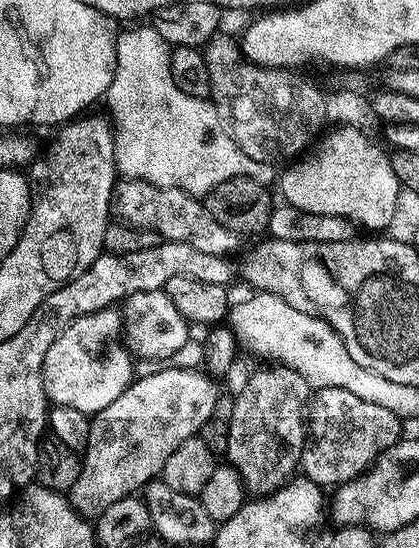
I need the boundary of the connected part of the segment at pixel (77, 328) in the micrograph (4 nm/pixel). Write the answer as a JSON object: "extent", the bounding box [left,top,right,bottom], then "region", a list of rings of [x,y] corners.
{"extent":[43,307,133,417],"region":[[[106,307],[103,311],[75,319],[63,330],[61,337],[57,337],[53,345],[49,345],[49,353],[45,353],[43,388],[47,394],[48,404],[77,409],[83,415],[90,417],[105,409],[105,405],[117,401],[121,393],[125,393],[127,386],[133,382],[133,374],[131,375],[133,356],[121,338],[121,330],[121,315],[115,307]]]}

